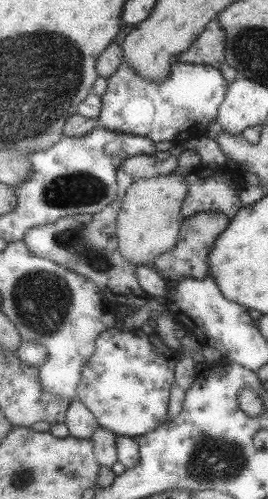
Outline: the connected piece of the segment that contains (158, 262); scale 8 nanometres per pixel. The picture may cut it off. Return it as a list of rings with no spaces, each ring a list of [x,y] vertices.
[[[219,211],[196,212],[182,217],[177,242],[173,245],[173,248],[162,252],[152,260],[153,269],[167,281],[177,281],[187,277],[202,279],[207,276],[208,249],[213,244],[215,237],[225,230],[228,222],[228,216]]]

